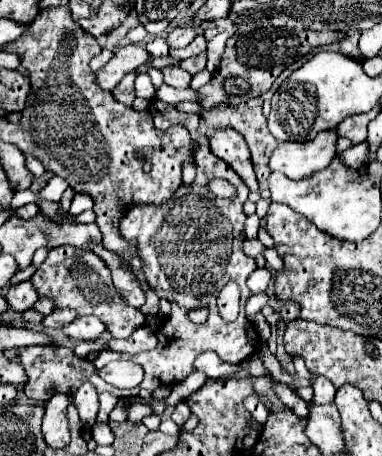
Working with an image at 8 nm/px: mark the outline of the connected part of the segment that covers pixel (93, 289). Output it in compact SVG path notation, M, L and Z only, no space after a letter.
M56 247L48 253L46 261L38 267L38 293L40 297L50 297L58 307L74 309L78 315L96 315L110 333L112 339L126 339L130 337L138 327L144 326L146 317L134 309L128 307L120 295L116 295L116 289L112 285L110 269L108 265L92 251L78 249L78 247Z

